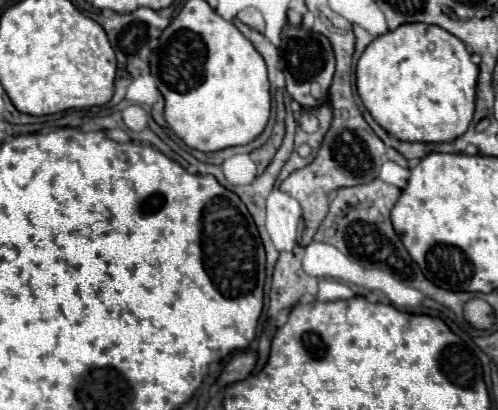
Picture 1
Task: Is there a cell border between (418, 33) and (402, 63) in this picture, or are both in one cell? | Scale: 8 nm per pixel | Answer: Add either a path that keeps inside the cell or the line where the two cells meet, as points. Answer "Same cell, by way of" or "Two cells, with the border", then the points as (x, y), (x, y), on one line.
Same cell, by way of (411, 44), (412, 64)

